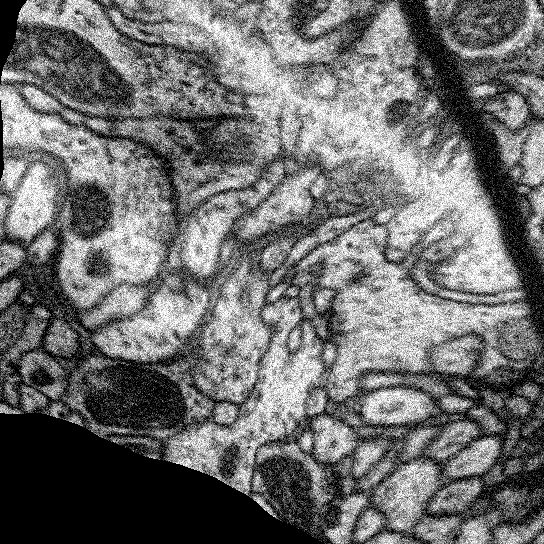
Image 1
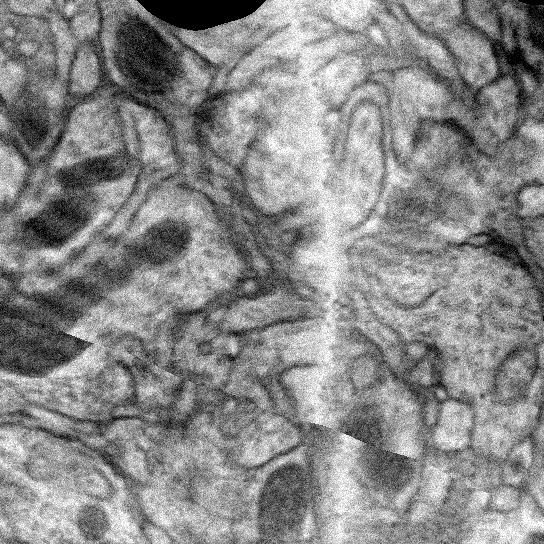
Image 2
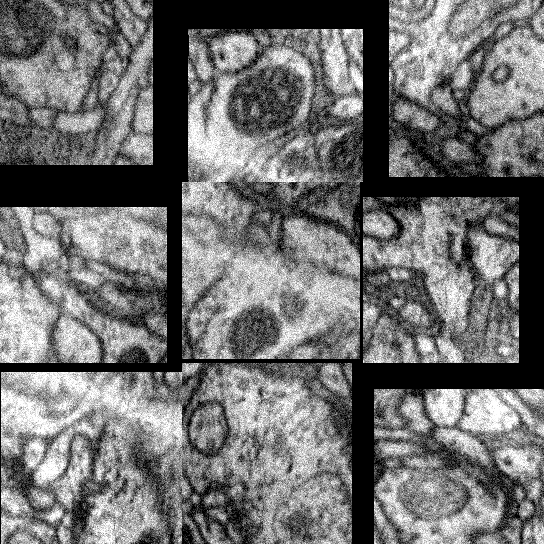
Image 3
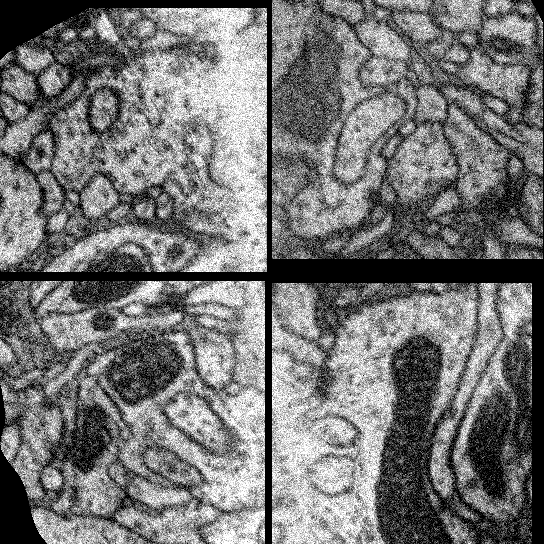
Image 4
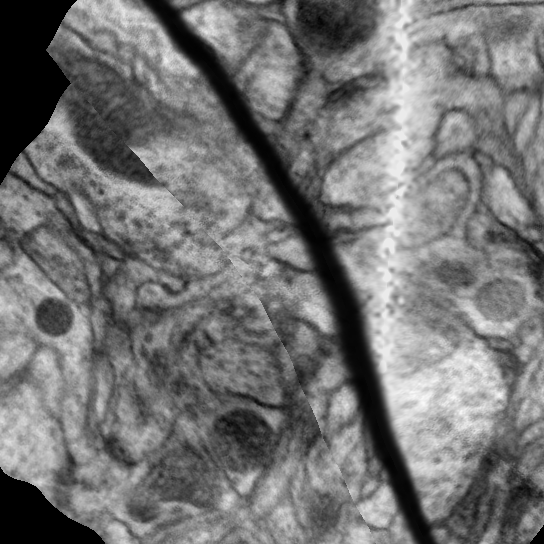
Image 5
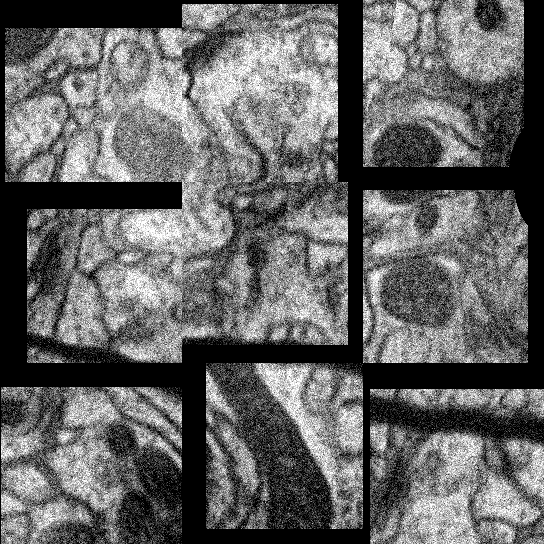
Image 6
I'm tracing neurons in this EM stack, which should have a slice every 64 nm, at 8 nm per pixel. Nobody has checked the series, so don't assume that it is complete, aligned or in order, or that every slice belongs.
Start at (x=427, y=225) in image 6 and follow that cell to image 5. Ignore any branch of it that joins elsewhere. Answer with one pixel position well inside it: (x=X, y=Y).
(x=283, y=526)

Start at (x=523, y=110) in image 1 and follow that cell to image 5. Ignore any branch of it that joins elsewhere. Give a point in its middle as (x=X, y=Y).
(x=321, y=511)

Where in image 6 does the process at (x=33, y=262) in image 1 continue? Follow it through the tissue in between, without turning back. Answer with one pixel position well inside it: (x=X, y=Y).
(x=60, y=534)

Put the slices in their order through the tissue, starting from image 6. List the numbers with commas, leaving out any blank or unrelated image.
6, 4, 2, 5, 3, 1

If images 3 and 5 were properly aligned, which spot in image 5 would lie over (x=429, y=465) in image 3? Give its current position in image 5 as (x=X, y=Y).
(x=529, y=317)

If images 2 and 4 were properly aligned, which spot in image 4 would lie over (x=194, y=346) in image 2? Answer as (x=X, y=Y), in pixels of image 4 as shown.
(x=296, y=383)

